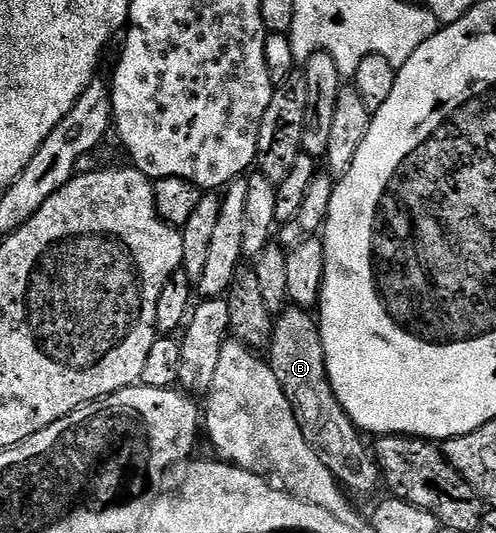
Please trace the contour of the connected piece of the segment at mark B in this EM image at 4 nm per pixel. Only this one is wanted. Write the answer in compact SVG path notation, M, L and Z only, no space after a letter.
M300 305L286 307L275 319L272 342L267 349L267 361L291 405L295 420L315 450L320 460L346 490L357 494L369 494L380 485L380 465L365 446L365 439L353 420L343 410L334 396L326 372L326 356L323 350L320 323Z

